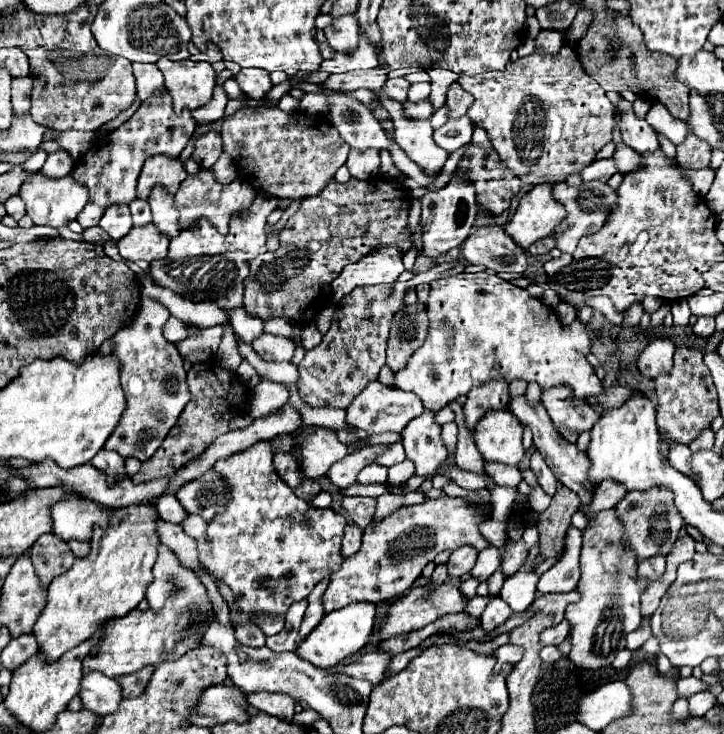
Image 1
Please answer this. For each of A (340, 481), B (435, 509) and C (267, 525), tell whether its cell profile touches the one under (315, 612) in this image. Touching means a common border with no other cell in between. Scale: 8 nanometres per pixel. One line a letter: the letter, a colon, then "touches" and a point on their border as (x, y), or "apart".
A: apart
B: touches (323, 595)
C: touches (316, 584)

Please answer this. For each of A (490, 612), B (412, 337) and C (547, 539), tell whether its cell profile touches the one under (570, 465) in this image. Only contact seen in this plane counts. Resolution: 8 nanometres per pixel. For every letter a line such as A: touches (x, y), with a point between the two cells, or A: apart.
A: apart
B: apart
C: touches (574, 492)

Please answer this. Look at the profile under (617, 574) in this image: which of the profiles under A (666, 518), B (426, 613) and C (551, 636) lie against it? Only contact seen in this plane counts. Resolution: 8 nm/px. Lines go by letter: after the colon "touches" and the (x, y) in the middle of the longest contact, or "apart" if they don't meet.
A: touches (624, 535)
B: apart
C: touches (569, 626)

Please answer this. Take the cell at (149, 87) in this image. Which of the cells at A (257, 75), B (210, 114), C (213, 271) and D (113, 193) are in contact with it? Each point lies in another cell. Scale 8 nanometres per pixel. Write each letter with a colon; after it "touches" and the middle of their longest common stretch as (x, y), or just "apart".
A: apart
B: apart
C: apart
D: touches (153, 94)

